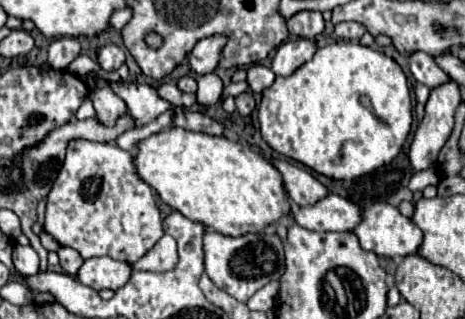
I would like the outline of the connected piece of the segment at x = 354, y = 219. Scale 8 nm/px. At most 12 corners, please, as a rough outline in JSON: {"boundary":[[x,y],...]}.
{"boundary":[[331,193],[291,217],[311,231],[351,231],[359,207]]}

